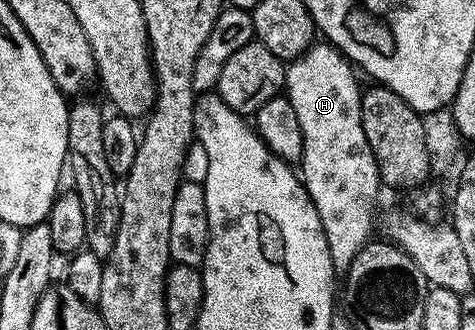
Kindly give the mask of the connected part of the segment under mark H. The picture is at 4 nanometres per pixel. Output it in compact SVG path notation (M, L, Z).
M314 43L297 60L288 62L285 70L284 92L291 107L295 107L295 115L299 115L299 127L303 127L303 155L299 162L299 176L315 203L315 211L319 211L323 235L327 235L327 247L331 251L333 268L341 275L349 272L355 257L374 236L373 220L377 217L377 192L383 189L371 143L367 143L367 135L363 135L363 85L357 82L357 77L359 78L358 70L349 58L328 43Z

